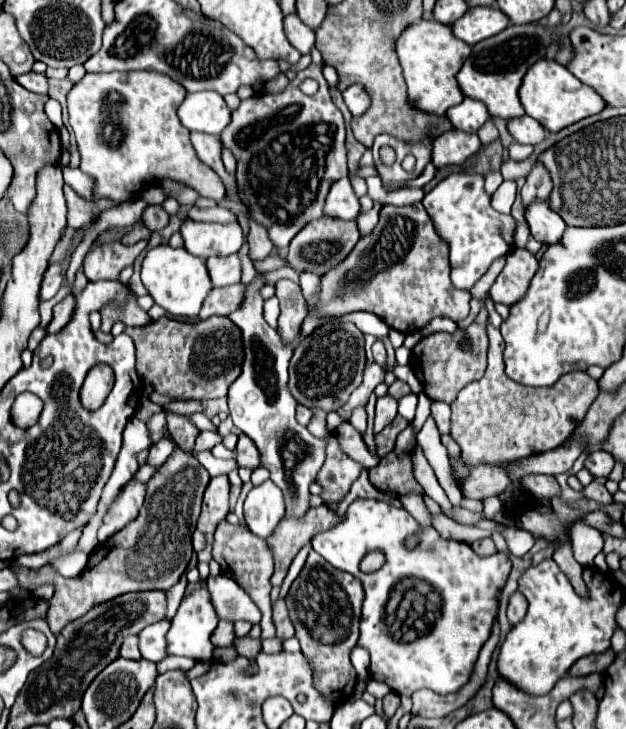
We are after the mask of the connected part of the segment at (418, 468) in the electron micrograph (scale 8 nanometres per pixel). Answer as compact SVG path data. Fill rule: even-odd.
M416 444L414 450L412 450L412 462L414 462L414 476L416 476L416 480L420 482L420 486L424 488L426 496L430 496L432 500L436 500L436 502L442 506L444 514L446 514L448 518L452 518L454 506L450 504L450 500L446 498L444 490L440 488L440 484L438 484L438 480L436 480L436 476L434 476L434 470L432 470L430 464L426 462L426 458L424 458L424 454L422 454L422 448L420 448L418 444Z

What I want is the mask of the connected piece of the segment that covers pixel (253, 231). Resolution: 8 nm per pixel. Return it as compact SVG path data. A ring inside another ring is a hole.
M250 220L250 234L248 234L248 242L250 242L250 260L252 262L260 262L264 258L268 258L274 250L274 244L268 240L266 228L260 228L260 224L254 224Z

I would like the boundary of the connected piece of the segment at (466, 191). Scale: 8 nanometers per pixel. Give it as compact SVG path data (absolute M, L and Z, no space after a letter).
M476 172L450 174L422 200L438 234L448 242L452 284L460 290L470 290L488 272L494 260L514 250L516 220L510 214L496 212L490 200L490 194L484 190L484 176Z

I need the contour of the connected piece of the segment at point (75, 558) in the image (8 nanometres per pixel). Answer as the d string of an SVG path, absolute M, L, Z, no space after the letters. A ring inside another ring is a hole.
M74 552L66 558L58 558L52 562L52 566L66 578L74 578L74 576L82 574L86 564L88 564L88 556L84 552Z

